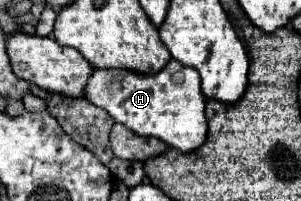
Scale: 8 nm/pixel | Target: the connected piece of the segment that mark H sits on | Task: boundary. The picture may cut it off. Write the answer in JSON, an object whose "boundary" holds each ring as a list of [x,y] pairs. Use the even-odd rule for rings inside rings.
{"boundary":[[[170,60],[170,64],[156,76],[138,76],[136,72],[130,72],[130,70],[94,70],[86,86],[86,98],[92,100],[98,108],[106,110],[118,124],[124,124],[128,130],[140,136],[154,136],[180,152],[194,152],[206,140],[206,132],[208,132],[208,122],[204,112],[206,98],[200,92],[200,76],[194,68],[182,66],[176,60]],[[174,72],[180,72],[182,80],[178,82],[172,80]]]}

